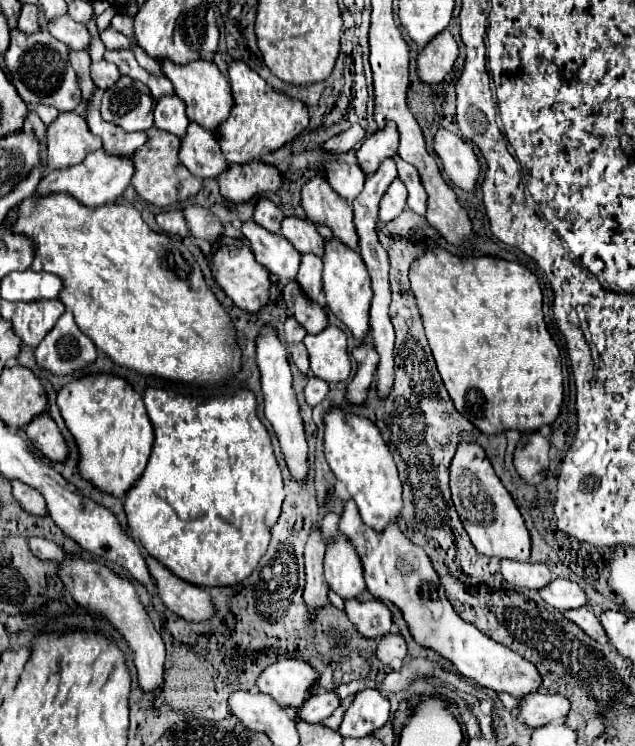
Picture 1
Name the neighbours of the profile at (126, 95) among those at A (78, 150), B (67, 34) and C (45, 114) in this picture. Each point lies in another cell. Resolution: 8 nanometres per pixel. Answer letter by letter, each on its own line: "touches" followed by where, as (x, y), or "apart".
A: apart
B: apart
C: apart

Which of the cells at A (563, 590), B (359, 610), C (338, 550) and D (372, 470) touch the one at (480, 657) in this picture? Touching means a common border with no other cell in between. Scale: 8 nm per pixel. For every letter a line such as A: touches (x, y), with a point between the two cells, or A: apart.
A: apart
B: touches (380, 600)
C: touches (359, 559)
D: touches (365, 522)

